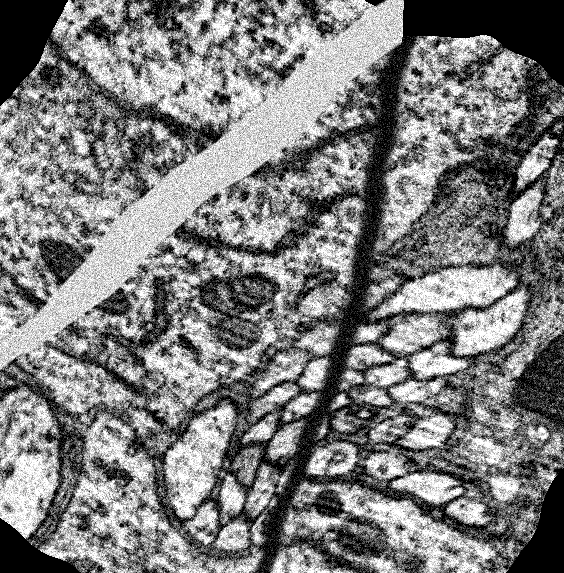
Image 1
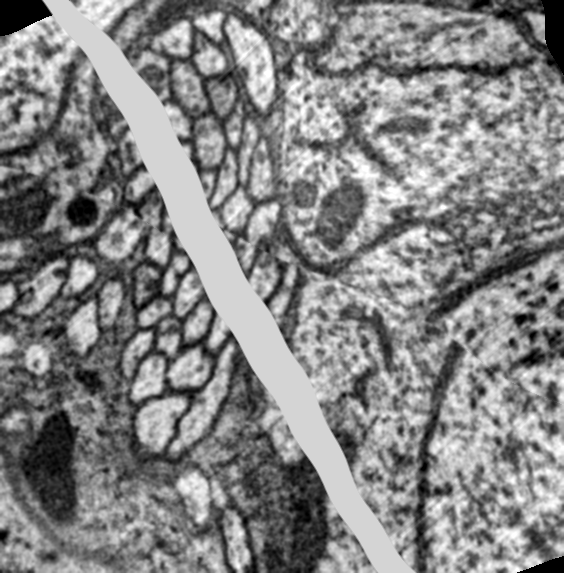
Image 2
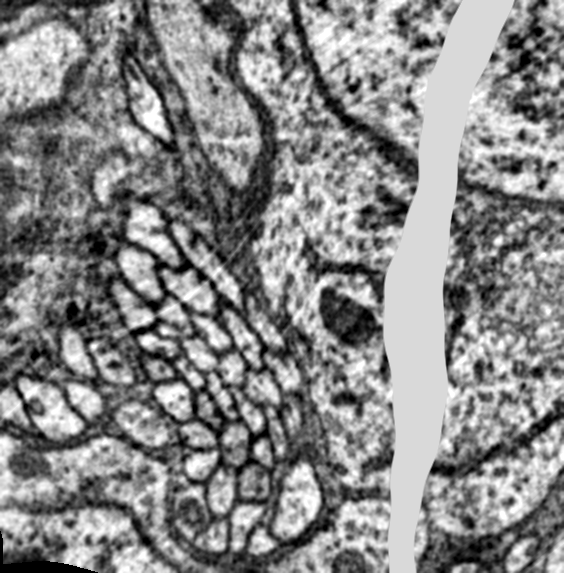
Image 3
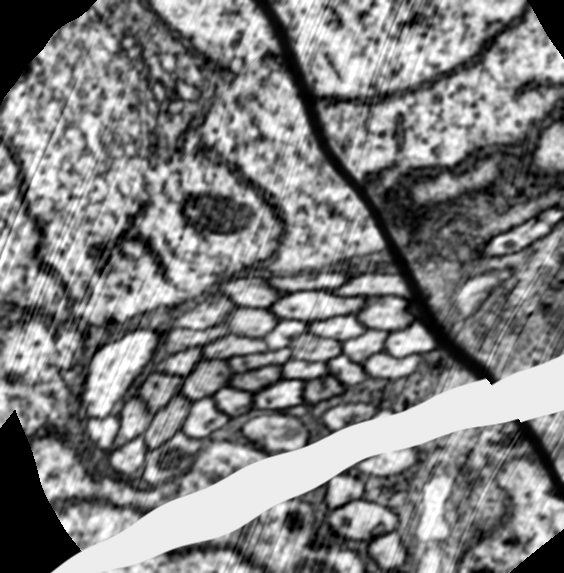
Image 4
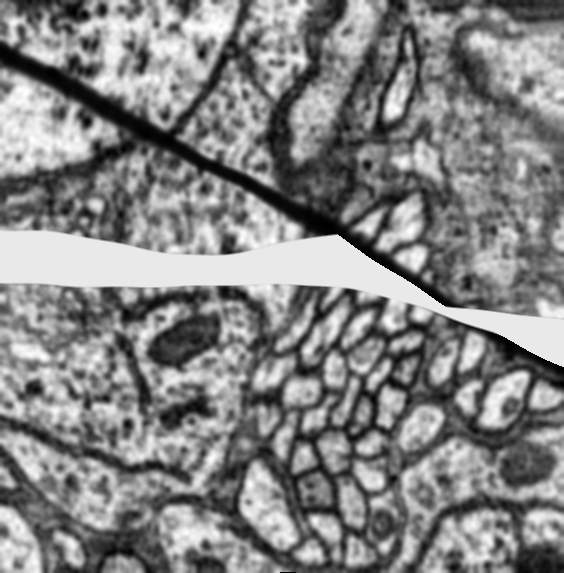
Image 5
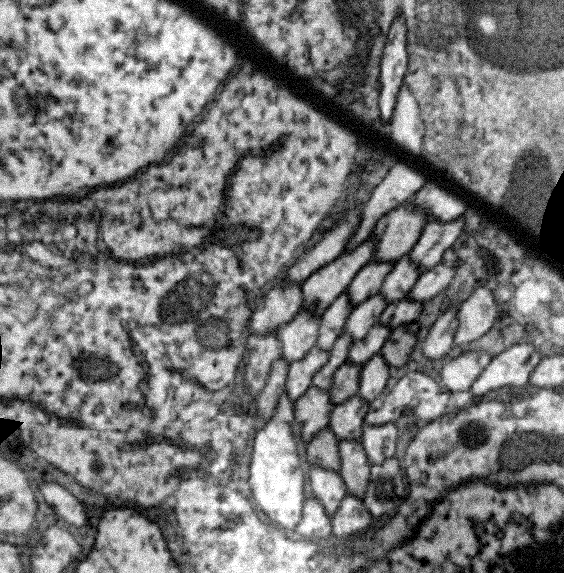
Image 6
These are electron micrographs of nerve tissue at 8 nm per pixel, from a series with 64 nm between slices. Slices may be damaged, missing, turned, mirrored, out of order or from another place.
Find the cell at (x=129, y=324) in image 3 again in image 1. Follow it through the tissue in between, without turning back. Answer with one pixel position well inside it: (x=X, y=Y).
(x=409, y=392)

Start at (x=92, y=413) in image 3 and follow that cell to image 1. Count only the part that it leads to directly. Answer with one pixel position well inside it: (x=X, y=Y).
(x=387, y=466)

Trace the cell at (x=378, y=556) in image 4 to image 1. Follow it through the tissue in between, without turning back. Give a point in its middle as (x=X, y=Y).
(x=472, y=512)

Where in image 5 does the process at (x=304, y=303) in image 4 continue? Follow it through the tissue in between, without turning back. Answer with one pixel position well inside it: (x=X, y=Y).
(x=324, y=337)

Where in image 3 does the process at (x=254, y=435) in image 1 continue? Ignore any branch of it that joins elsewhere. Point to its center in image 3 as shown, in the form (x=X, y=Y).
(x=262, y=453)

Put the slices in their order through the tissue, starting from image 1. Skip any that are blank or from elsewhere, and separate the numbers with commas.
1, 6, 2, 4, 5, 3

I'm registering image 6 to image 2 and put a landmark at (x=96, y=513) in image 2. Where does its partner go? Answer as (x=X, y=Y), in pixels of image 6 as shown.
(x=501, y=166)

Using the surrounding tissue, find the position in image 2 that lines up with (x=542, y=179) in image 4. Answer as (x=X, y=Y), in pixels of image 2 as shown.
(x=283, y=572)

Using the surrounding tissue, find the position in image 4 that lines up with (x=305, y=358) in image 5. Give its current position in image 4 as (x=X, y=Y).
(x=269, y=307)

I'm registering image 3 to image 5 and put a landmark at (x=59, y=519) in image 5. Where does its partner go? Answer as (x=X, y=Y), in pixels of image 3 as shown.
(x=534, y=521)

